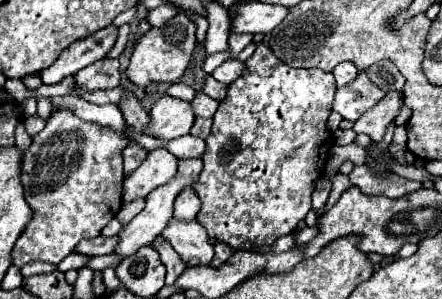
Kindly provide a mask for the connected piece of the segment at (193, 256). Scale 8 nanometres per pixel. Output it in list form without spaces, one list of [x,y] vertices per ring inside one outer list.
[[[172,218],[164,228],[162,236],[172,244],[172,248],[180,254],[186,266],[204,266],[212,262],[214,248],[208,240],[204,226],[198,222],[178,222]]]

